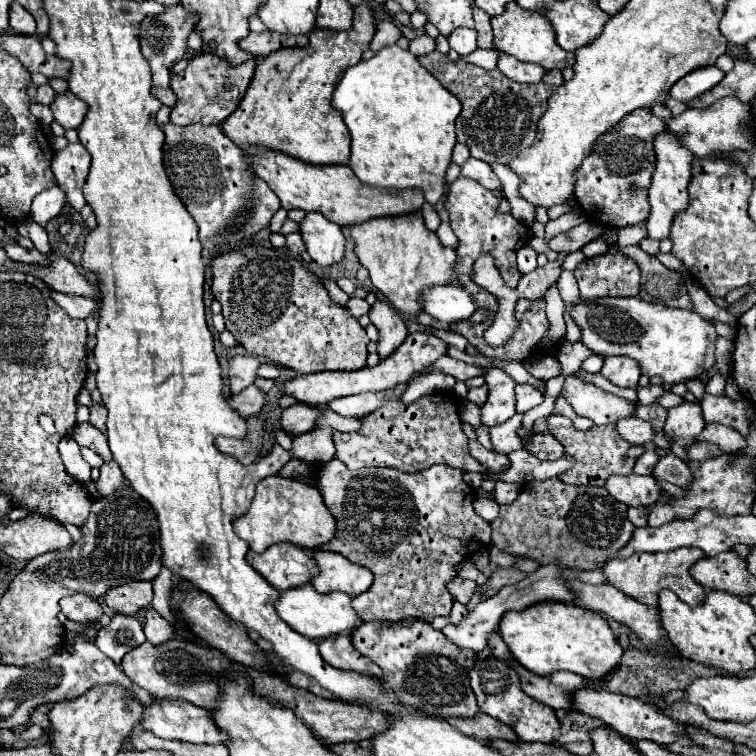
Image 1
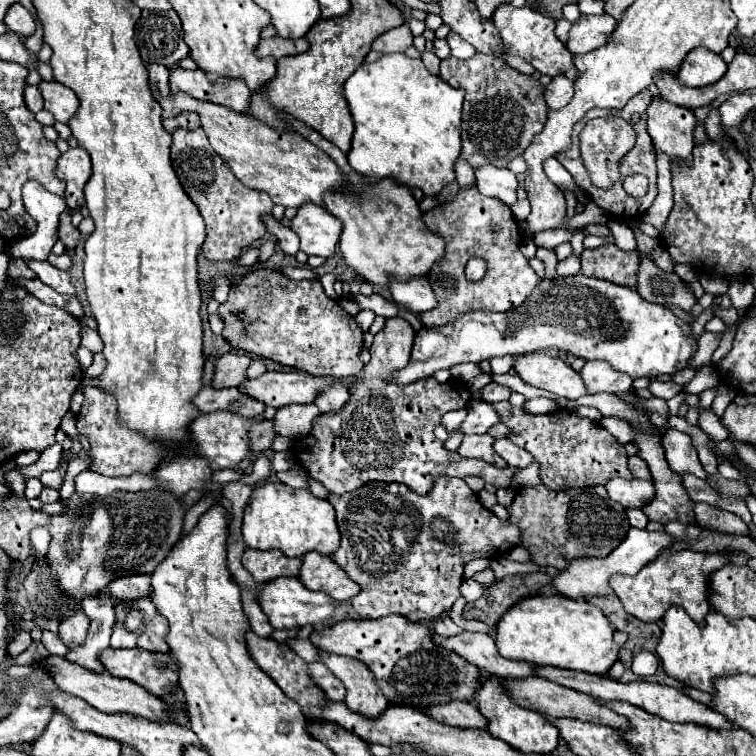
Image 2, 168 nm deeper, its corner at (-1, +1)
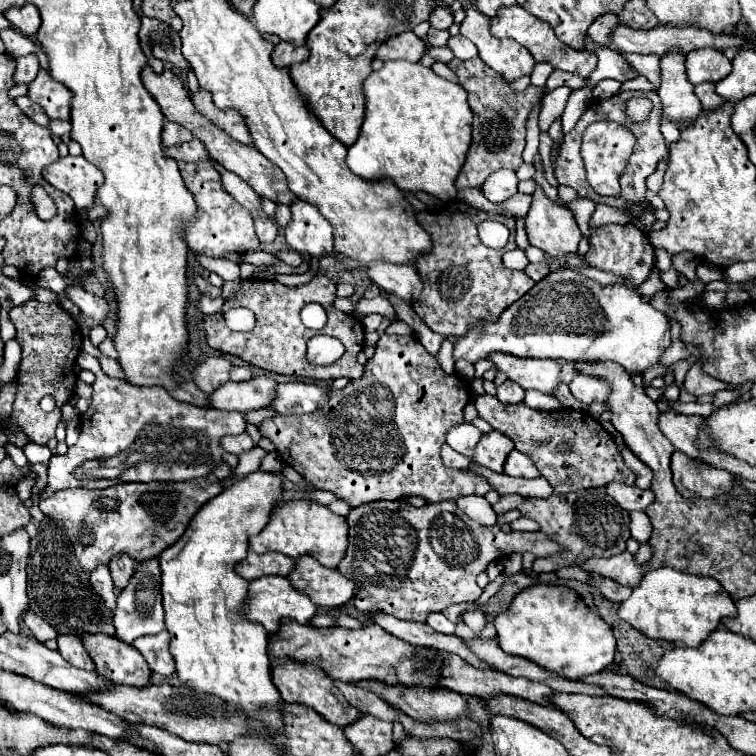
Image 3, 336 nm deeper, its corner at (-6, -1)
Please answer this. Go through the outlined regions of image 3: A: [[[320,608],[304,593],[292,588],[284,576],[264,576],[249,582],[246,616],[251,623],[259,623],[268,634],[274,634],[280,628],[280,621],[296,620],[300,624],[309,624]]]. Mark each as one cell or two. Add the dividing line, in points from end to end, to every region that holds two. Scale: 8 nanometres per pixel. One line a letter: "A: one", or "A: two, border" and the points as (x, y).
A: one

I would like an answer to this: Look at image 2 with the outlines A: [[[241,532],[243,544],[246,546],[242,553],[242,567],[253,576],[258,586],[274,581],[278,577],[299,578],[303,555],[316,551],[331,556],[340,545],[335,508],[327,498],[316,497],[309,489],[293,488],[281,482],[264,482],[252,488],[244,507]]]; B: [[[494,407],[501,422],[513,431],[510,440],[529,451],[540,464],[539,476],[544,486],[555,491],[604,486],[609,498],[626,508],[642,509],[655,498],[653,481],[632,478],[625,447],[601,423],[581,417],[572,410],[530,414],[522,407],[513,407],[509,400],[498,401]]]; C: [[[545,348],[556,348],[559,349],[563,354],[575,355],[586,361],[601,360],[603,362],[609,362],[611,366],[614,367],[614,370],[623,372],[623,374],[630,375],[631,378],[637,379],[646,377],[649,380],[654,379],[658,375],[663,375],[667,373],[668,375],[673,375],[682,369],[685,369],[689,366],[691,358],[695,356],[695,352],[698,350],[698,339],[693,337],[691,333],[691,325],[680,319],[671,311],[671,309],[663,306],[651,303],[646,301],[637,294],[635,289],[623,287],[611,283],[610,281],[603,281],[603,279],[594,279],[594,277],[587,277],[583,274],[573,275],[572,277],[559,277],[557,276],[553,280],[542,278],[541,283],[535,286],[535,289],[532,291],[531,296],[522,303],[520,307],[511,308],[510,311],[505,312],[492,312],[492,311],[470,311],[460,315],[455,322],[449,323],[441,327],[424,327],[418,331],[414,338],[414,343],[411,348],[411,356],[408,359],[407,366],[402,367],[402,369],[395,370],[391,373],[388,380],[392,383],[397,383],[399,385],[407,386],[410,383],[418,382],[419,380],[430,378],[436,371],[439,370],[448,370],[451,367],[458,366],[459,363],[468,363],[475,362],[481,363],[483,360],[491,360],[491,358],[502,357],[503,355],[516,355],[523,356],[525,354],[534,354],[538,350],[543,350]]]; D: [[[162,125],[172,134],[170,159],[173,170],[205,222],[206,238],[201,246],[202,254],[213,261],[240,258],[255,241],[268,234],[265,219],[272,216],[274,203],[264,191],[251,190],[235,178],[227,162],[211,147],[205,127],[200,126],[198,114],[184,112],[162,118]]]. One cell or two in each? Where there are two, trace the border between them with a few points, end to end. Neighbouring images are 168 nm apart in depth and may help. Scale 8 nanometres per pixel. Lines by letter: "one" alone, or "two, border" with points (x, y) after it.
A: two, border (246, 548), (278, 549), (289, 556), (299, 556), (301, 558)
B: two, border (631, 478), (616, 476), (604, 486)
C: one
D: two, border (199, 126), (192, 129), (177, 127), (172, 133)

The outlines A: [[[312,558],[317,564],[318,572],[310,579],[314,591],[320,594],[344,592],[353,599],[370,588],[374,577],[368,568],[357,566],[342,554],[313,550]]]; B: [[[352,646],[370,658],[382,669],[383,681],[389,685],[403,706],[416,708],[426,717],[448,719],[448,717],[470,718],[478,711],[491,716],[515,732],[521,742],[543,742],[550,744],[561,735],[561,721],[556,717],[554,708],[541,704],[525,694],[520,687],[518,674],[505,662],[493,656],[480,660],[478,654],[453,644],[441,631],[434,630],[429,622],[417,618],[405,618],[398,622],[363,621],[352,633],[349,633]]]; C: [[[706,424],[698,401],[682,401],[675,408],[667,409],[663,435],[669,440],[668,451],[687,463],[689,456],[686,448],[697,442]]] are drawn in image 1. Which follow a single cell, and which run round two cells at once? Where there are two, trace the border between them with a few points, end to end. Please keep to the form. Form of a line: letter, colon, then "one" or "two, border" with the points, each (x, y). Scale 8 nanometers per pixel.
A: one
B: two, border (478, 658), (469, 671), (468, 676), (469, 685), (480, 710)
C: one

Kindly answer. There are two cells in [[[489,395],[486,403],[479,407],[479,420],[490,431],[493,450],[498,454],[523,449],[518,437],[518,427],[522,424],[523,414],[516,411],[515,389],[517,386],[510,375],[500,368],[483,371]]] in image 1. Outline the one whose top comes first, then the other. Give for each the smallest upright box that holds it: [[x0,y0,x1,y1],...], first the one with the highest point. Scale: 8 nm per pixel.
[[479,368,517,429],[490,412,523,454]]

